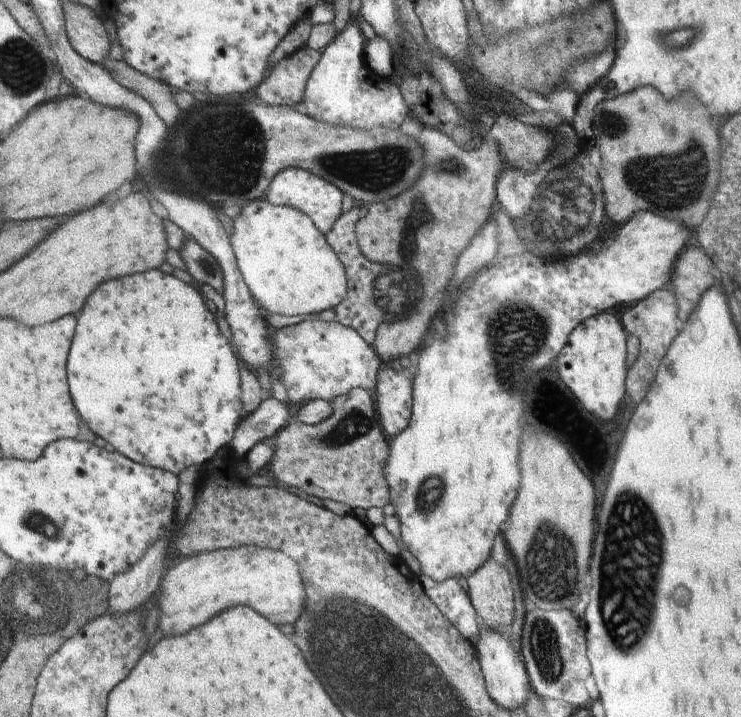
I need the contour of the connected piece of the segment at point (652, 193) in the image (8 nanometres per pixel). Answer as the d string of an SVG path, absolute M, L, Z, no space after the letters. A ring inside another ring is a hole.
M637 87L630 93L605 99L592 108L590 122L591 128L595 132L593 138L595 138L595 142L598 144L597 150L601 161L598 177L602 188L602 195L604 196L604 211L613 224L620 225L621 223L625 223L634 212L649 211L657 216L662 216L665 220L679 222L685 230L694 232L705 219L706 210L712 201L712 196L720 175L718 163L720 142L718 132L715 132L715 128L713 127L715 120L711 118L707 109L696 98L697 96L692 91L686 91L674 97L672 101L666 101L661 96L661 93L657 92L653 87Z

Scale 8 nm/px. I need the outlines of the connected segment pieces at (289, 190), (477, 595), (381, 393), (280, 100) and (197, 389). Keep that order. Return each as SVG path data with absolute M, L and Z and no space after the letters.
M288 168L281 171L268 188L265 198L274 205L289 205L308 214L325 235L331 232L343 212L343 191L333 183L305 169Z
M489 556L489 560L485 560L476 572L471 572L466 577L467 580L467 596L471 606L476 613L476 622L480 629L495 630L495 632L502 632L509 630L511 622L513 622L513 590L511 590L511 582L507 572L493 562L493 558Z
M383 363L374 389L377 408L381 414L383 428L390 438L401 435L409 428L413 416L414 367L397 372Z
M303 45L295 54L271 68L268 76L255 92L268 105L295 106L305 100L305 88L321 60L322 52Z
M154 269L107 282L99 286L97 292L93 292L89 302L85 304L85 312L81 312L78 316L76 336L68 357L68 383L77 410L97 436L109 442L115 451L131 460L145 466L173 472L177 476L189 466L203 468L218 450L229 447L233 430L237 430L237 424L240 424L245 416L244 401L241 400L240 360L235 350L231 348L230 341L221 334L216 317L205 306L203 296L187 282L179 280L172 274Z

